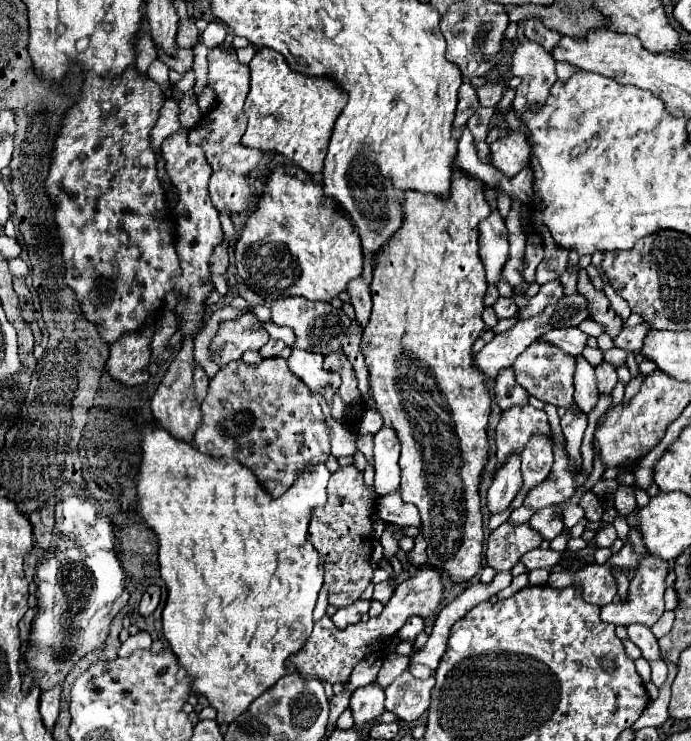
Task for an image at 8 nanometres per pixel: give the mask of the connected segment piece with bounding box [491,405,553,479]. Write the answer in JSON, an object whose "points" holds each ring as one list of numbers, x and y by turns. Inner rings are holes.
{"points":[[525,405,525,407,511,407,509,411,503,411,501,421,495,429,497,465,491,473,491,479,495,479,497,471,507,463,507,457,511,457,513,453,521,455,529,439,535,435,543,435,549,441,553,441,551,425,543,409]]}

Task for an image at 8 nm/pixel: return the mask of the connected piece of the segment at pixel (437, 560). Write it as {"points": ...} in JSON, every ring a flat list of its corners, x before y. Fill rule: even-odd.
{"points":[[459,167,453,169,453,177,451,177,451,191,449,197,441,199,439,195,423,195,419,191,405,191,405,199,401,203,403,207,403,223,399,227,397,233,393,233,393,237,373,255,373,283,371,283,371,295,373,295,373,313,371,313,371,321,369,325,363,329,363,339,361,339,361,351,367,359,367,367,369,367,369,387,371,387,371,395,383,415,385,425,393,427,397,431,397,437,401,441,401,459,399,459,399,467,401,467,401,497,407,503,413,503,419,513,421,513,421,533,427,541,427,555,429,555,429,565,439,569,439,571,447,571,451,575,451,581,461,583,461,581,469,581,481,567,481,549,483,549,483,521,481,521,481,497,479,497,479,475,481,469,487,461,487,417,489,417,489,409,491,409,491,399,489,399,489,391,485,387,485,379,483,375,475,369,473,365,473,357,471,357,471,347,475,343,475,339,481,337,483,333,483,297,487,291,487,281,485,281,485,267,479,259,479,223,483,219,487,219,487,215,491,215,489,203,485,199,485,183,479,179,469,177,465,171,461,171]]}

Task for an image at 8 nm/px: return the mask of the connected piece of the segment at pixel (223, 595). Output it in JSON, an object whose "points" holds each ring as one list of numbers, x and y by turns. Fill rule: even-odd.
{"points":[[155,421,141,425,141,451,143,451,141,465,139,465,139,473,137,473,137,513,139,513,141,521,155,533,157,547,159,547,159,551,157,551,159,571,161,571,161,579,165,581,165,589,167,589,167,603,165,603,163,617,161,617,163,635,169,641,171,651,177,655,179,665,185,667,187,675,193,679,193,693,205,695,209,699,211,707,217,709,217,723,227,725,235,717,245,713,247,707,259,695,263,695,263,691,269,689,277,679,289,675,289,667,287,667,289,657,295,655,297,651,301,651,301,645,305,645,305,639,309,637,309,631,313,629,311,613,317,603,319,591,323,587,323,571,319,569,319,553,307,539,307,525,309,525,311,511,315,509,315,505,325,505,325,501,327,501,327,481,329,481,331,473,325,465,307,465,304,470,309,472,309,476,304,477,299,473,303,479,297,479,295,485,281,499,273,499,265,491,265,487,261,487,257,477,241,463,201,453,197,447,193,447,193,443,185,443,183,439,169,435,169,431,165,431,165,427,161,427]]}

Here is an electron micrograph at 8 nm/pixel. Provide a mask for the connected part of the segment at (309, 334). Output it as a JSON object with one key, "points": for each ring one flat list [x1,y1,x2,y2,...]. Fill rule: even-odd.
{"points":[[289,297,289,299,277,299,271,305,271,319,277,325,291,327,297,335,295,349,305,349,321,355,331,355,333,351,341,351,343,339,347,337,347,329,351,325,351,319,341,311,335,309,331,303,321,303,321,301,309,301,303,297]]}

